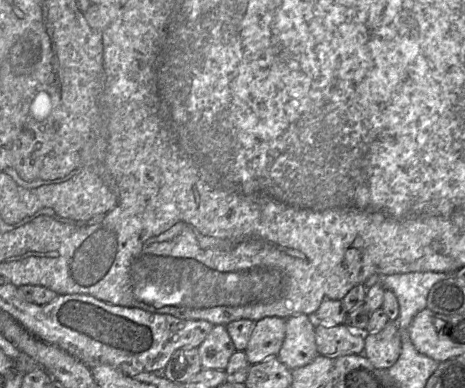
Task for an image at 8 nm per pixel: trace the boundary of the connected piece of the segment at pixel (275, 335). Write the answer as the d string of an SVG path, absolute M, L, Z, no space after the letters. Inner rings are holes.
M266 317L255 323L248 345L244 350L253 365L277 357L285 338L286 319Z

